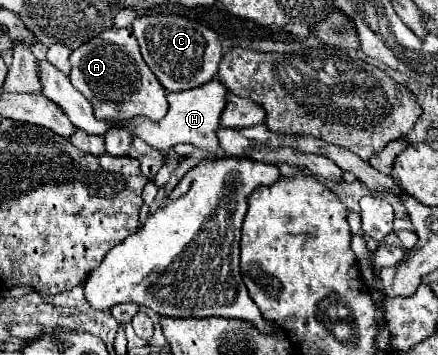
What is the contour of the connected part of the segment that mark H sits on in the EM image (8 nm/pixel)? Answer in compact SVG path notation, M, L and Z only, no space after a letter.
M212 79L206 85L190 89L190 91L168 93L170 109L168 109L166 117L160 119L160 123L154 123L154 121L148 121L148 119L140 117L136 121L130 121L126 127L134 135L144 139L150 147L160 149L160 151L170 151L178 143L192 143L194 147L200 147L200 149L204 149L208 153L220 153L218 139L216 139L216 129L220 127L220 115L224 111L228 93L230 91L224 89L220 79Z

